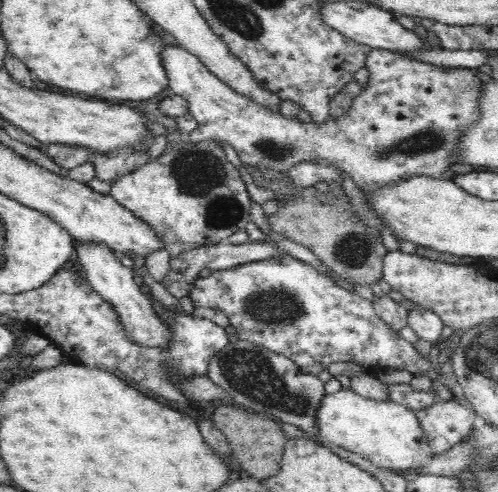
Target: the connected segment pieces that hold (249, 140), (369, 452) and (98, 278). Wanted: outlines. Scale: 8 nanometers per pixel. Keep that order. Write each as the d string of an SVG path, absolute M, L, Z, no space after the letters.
M166 45L160 56L170 90L189 102L189 112L197 121L197 128L187 136L190 142L226 142L233 146L242 162L254 167L270 167L276 171L289 170L303 160L326 164L350 176L364 193L380 190L388 184L398 184L400 179L412 176L454 180L460 175L451 170L451 166L454 163L464 163L457 160L459 138L479 117L482 81L471 69L436 66L386 49L371 49L365 64L369 70L369 83L354 98L346 114L337 119L329 115L328 120L322 124L316 124L313 120L310 123L302 123L297 118L286 118L281 112L266 110L247 96L232 90L212 74L197 56L182 47Z
M342 388L321 398L315 419L317 429L326 440L362 455L377 467L394 472L413 471L436 455L429 449L415 411L394 401L367 399L350 388Z
M75 242L78 262L82 266L81 274L89 285L113 306L120 323L124 325L126 335L140 346L167 347L171 339L169 328L157 315L157 307L150 296L140 291L140 286L134 283L134 267L126 267L108 246L91 244L90 242Z

